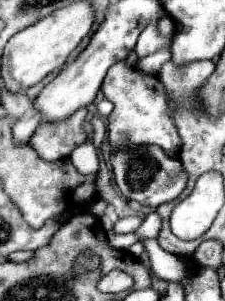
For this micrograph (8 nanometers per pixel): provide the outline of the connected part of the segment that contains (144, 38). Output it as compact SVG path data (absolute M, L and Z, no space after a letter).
M152 23L148 29L144 29L144 31L140 33L138 45L136 45L134 51L138 53L138 59L142 59L142 57L146 57L146 55L150 55L150 53L154 53L154 51L158 51L158 49L164 49L164 47L170 49L170 45L172 45L172 41L170 41L170 39L164 39L164 37L158 33L158 25Z

